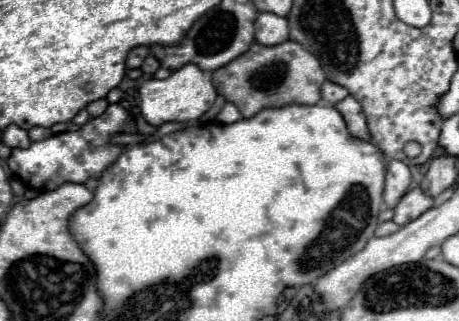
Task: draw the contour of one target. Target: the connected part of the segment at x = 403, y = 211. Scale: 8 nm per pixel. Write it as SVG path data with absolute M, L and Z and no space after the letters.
M415 187L413 191L407 191L401 201L397 203L397 207L393 209L393 223L397 225L405 225L409 223L409 219L417 219L417 215L423 215L429 207L433 207L433 199L425 197L421 193L419 187Z

